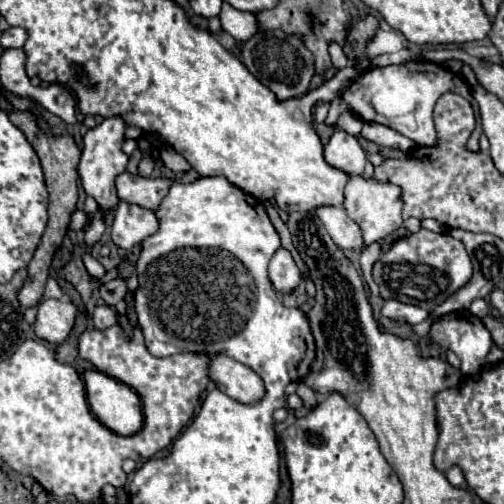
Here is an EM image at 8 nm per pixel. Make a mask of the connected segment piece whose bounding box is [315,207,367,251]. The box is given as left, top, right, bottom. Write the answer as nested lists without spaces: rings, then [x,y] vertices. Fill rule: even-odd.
[[[321,207],[315,213],[323,221],[323,225],[325,225],[327,233],[331,235],[331,239],[341,249],[351,249],[351,251],[367,249],[367,245],[363,243],[361,227],[347,217],[343,207]]]

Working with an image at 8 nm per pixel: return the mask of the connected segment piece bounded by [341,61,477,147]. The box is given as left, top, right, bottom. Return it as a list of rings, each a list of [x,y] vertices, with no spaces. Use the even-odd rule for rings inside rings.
[[[407,61],[405,65],[371,67],[365,73],[361,73],[349,87],[345,87],[341,95],[349,103],[349,109],[363,121],[383,123],[399,131],[401,135],[413,139],[421,147],[433,147],[437,145],[433,107],[439,101],[439,97],[447,91],[459,93],[461,97],[477,105],[471,95],[471,87],[457,73],[429,61]]]

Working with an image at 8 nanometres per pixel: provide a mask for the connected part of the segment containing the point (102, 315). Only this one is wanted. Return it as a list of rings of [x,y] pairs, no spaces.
[[[101,305],[93,313],[93,321],[95,321],[95,329],[107,329],[117,323],[117,313],[109,305]]]

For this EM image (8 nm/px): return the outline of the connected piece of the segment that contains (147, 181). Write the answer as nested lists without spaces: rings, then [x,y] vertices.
[[[194,169],[188,171],[180,179],[139,177],[125,171],[117,177],[117,195],[119,195],[119,201],[127,201],[143,209],[157,211],[163,197],[169,191],[169,185],[174,182],[190,183],[199,177],[200,175]]]

